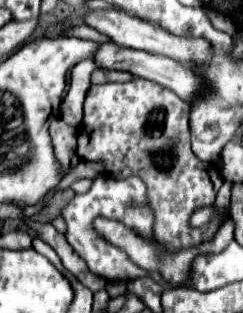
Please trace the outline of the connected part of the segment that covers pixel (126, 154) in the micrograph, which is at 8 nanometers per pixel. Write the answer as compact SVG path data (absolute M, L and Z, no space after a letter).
M136 79L125 83L102 83L94 85L84 103L82 137L78 139L76 155L84 161L106 161L108 175L122 179L128 175L140 175L148 187L148 201L156 215L156 239L168 253L178 253L182 249L192 249L196 245L208 243L216 235L216 227L222 219L216 215L202 227L192 227L190 217L200 207L214 207L216 193L222 187L222 175L215 163L202 163L190 149L190 105L176 97L176 93L166 91L148 79Z

